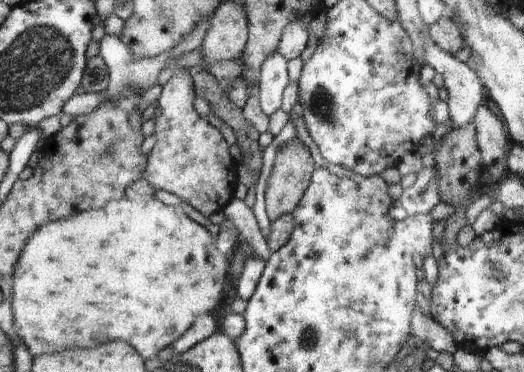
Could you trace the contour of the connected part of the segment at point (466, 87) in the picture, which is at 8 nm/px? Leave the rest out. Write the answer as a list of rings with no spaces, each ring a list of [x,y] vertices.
[[[432,39],[425,42],[425,57],[427,64],[444,77],[444,87],[447,92],[447,105],[452,125],[461,127],[464,124],[472,123],[478,107],[487,101],[486,88],[478,78],[473,66],[469,62],[465,63],[456,59],[454,54],[444,52],[439,46],[436,46]]]

